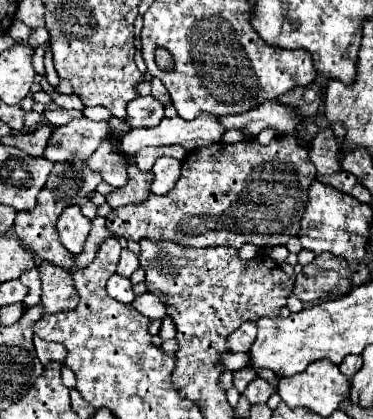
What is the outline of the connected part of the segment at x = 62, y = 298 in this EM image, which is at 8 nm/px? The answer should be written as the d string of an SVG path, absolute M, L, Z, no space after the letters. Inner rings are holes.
M42 261L40 281L42 281L42 297L40 305L46 313L70 311L78 305L78 293L74 289L72 275L48 261Z

